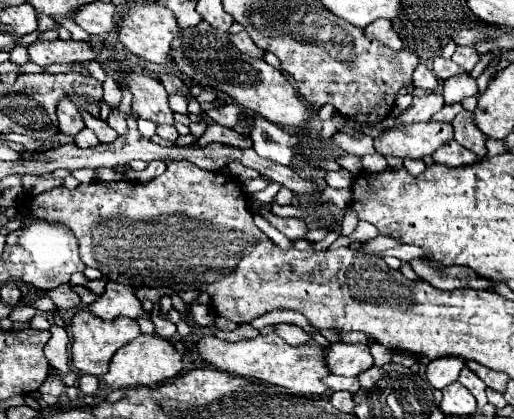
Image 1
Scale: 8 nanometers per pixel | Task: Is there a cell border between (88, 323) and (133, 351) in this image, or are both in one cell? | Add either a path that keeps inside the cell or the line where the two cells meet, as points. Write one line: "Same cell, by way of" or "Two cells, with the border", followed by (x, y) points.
Two cells, with the border (102, 380), (104, 374), (108, 373), (114, 354), (141, 333)

